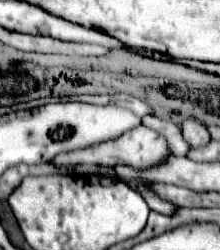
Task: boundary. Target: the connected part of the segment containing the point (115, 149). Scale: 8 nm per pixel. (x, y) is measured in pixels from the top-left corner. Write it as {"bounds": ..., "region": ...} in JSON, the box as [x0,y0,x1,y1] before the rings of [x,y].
{"bounds":[54,127,172,169],"region":[[[136,127],[128,133],[124,133],[120,139],[116,141],[108,141],[108,143],[100,143],[96,147],[90,149],[82,149],[82,151],[72,151],[72,153],[64,153],[58,155],[54,159],[56,165],[80,165],[80,163],[88,163],[88,165],[102,165],[102,167],[116,167],[116,165],[128,165],[128,167],[136,167],[136,169],[146,169],[146,167],[156,167],[160,163],[164,163],[164,159],[168,159],[172,155],[168,143],[164,141],[164,137],[148,127]]]}

